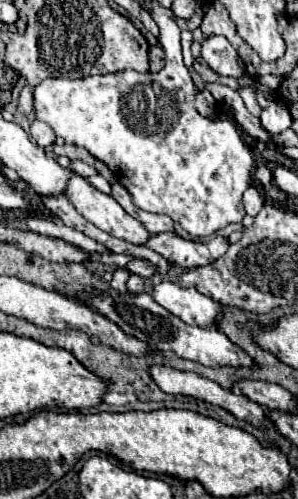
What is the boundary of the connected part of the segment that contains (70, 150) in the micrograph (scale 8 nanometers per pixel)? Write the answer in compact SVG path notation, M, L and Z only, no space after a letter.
M53 145L53 151L55 151L55 155L67 155L69 159L81 159L81 161L85 161L89 165L93 165L97 161L91 153L87 153L87 149L79 149L75 145L63 145L63 147Z

